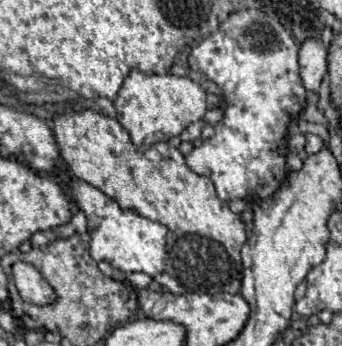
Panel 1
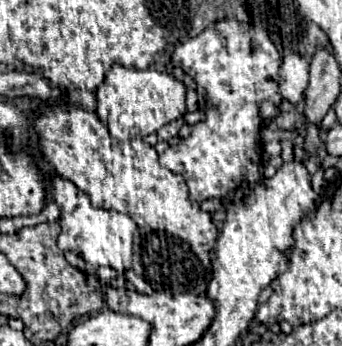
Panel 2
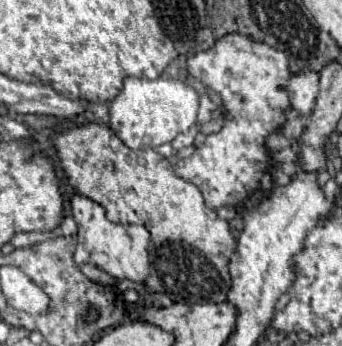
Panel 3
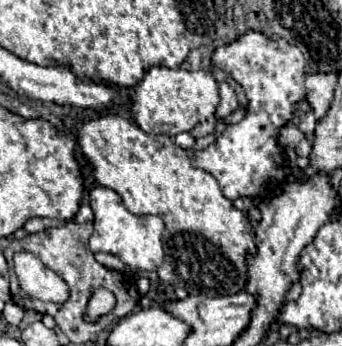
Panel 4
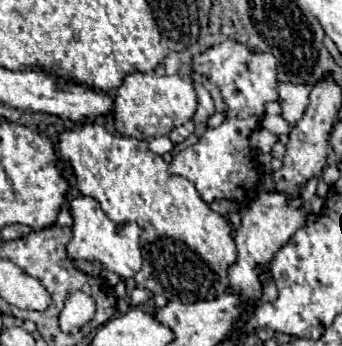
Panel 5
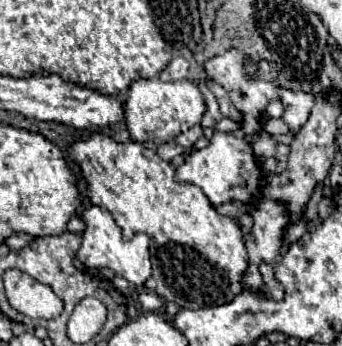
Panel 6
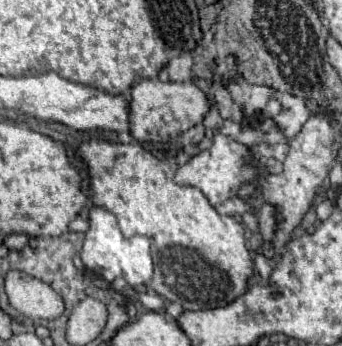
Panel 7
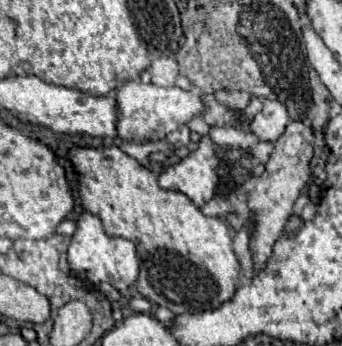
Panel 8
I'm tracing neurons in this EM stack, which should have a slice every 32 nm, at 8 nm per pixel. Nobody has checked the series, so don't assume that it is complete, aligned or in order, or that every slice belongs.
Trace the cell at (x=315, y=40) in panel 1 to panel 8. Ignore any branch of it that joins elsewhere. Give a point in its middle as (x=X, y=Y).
(x=269, y=124)

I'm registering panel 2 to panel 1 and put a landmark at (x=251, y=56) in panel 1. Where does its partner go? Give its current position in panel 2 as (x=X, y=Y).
(x=234, y=60)

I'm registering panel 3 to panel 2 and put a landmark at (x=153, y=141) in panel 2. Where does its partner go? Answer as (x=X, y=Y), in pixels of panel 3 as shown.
(x=166, y=152)

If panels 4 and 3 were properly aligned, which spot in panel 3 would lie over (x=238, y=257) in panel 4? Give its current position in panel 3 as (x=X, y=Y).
(x=224, y=265)

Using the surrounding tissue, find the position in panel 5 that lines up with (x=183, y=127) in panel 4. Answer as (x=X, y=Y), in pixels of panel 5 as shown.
(x=159, y=132)

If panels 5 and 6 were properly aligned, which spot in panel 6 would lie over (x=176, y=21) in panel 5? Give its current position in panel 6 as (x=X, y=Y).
(x=180, y=26)

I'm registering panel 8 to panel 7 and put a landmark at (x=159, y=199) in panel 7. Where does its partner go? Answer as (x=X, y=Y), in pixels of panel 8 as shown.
(x=143, y=201)

